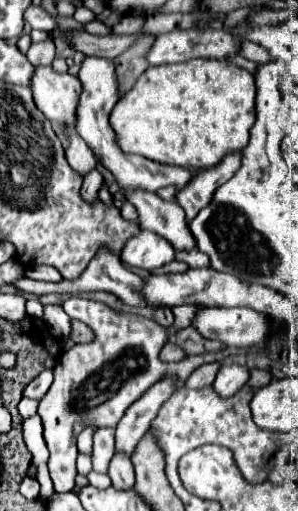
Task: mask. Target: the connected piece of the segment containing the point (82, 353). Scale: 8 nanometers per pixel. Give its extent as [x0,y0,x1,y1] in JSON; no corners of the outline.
[38,298,268,492]

